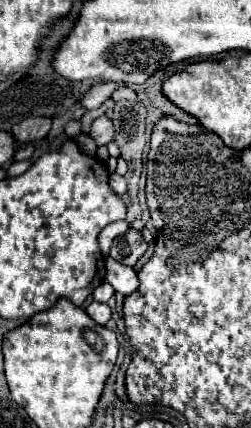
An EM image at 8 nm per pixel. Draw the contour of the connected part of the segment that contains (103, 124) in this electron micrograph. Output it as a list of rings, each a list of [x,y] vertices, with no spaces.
[[[99,116],[99,118],[93,120],[93,124],[91,124],[87,134],[95,140],[97,146],[105,146],[105,144],[109,144],[113,140],[113,134],[115,134],[113,122],[107,116]]]

